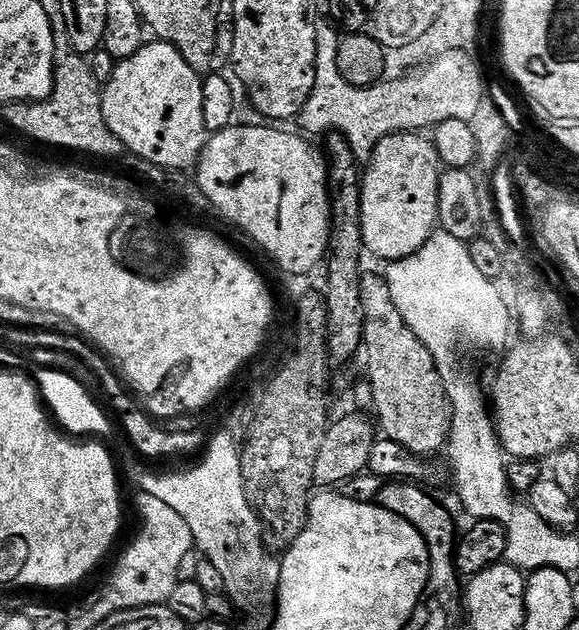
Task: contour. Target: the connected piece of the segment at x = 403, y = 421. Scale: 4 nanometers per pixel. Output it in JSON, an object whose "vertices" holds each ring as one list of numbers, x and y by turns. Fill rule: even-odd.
{"vertices":[[364,274,361,283,361,302,364,315,363,347,365,354,367,353,369,369,367,380,372,387,374,399,372,408,382,436,399,443,415,456,427,459,429,455,437,452,440,454,450,438,450,403,444,389,443,378,436,367,436,362,433,361,433,355,406,324,401,311,393,303,392,293,382,274]]}

